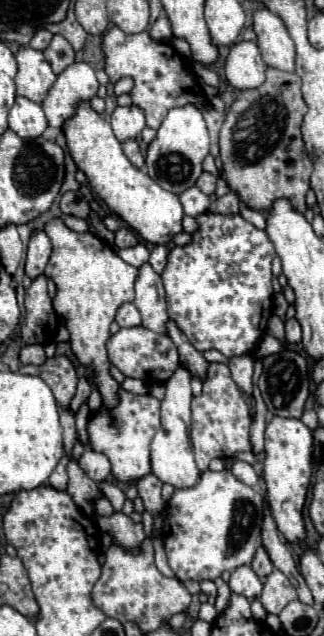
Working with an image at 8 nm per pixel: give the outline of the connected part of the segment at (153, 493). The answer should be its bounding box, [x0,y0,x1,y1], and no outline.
[137,474,165,514]

